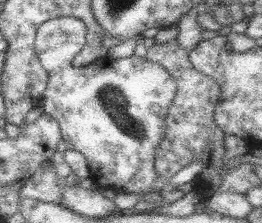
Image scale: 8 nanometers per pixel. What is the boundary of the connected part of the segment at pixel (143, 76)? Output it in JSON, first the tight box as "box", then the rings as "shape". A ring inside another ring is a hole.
{"box":[34,17,177,195],"shape":[[[58,17],[51,18],[39,26],[34,41],[34,49],[36,50],[39,63],[48,73],[47,88],[45,88],[45,91],[43,92],[39,107],[45,110],[44,114],[49,115],[49,117],[53,117],[53,119],[59,123],[62,139],[66,143],[71,143],[75,150],[85,156],[85,159],[88,161],[90,177],[93,181],[95,181],[98,189],[110,188],[116,191],[116,193],[129,192],[139,193],[141,195],[153,192],[160,187],[161,181],[159,173],[155,171],[155,150],[157,150],[159,142],[161,142],[161,140],[165,140],[165,116],[167,116],[169,107],[174,101],[177,83],[175,79],[171,77],[171,73],[169,73],[169,71],[167,71],[167,69],[163,66],[157,65],[157,63],[147,61],[144,58],[135,55],[127,56],[126,58],[121,59],[112,59],[107,56],[90,63],[89,65],[81,67],[71,65],[71,61],[69,61],[69,59],[63,59],[63,57],[61,57],[61,43],[71,43],[71,41],[73,41],[73,27],[81,27],[81,25],[83,25],[83,21],[80,19],[72,17]]]}

